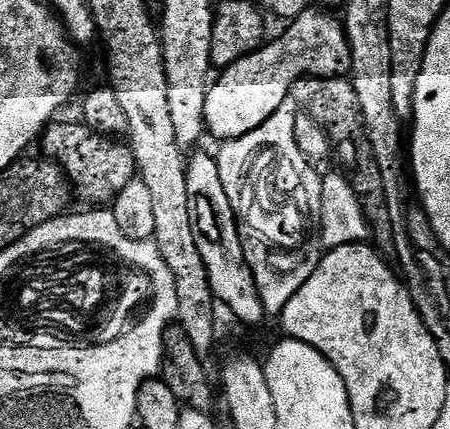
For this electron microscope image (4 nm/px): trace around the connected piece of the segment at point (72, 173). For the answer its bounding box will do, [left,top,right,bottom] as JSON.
[43,121,138,205]

